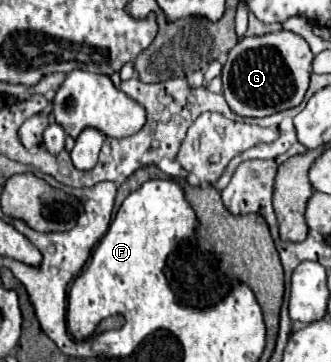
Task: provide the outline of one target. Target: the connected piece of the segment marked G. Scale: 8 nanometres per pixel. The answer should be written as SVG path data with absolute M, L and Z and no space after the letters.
M280 30L264 36L240 38L222 66L222 92L238 116L270 116L298 106L308 90L312 50L294 32Z

